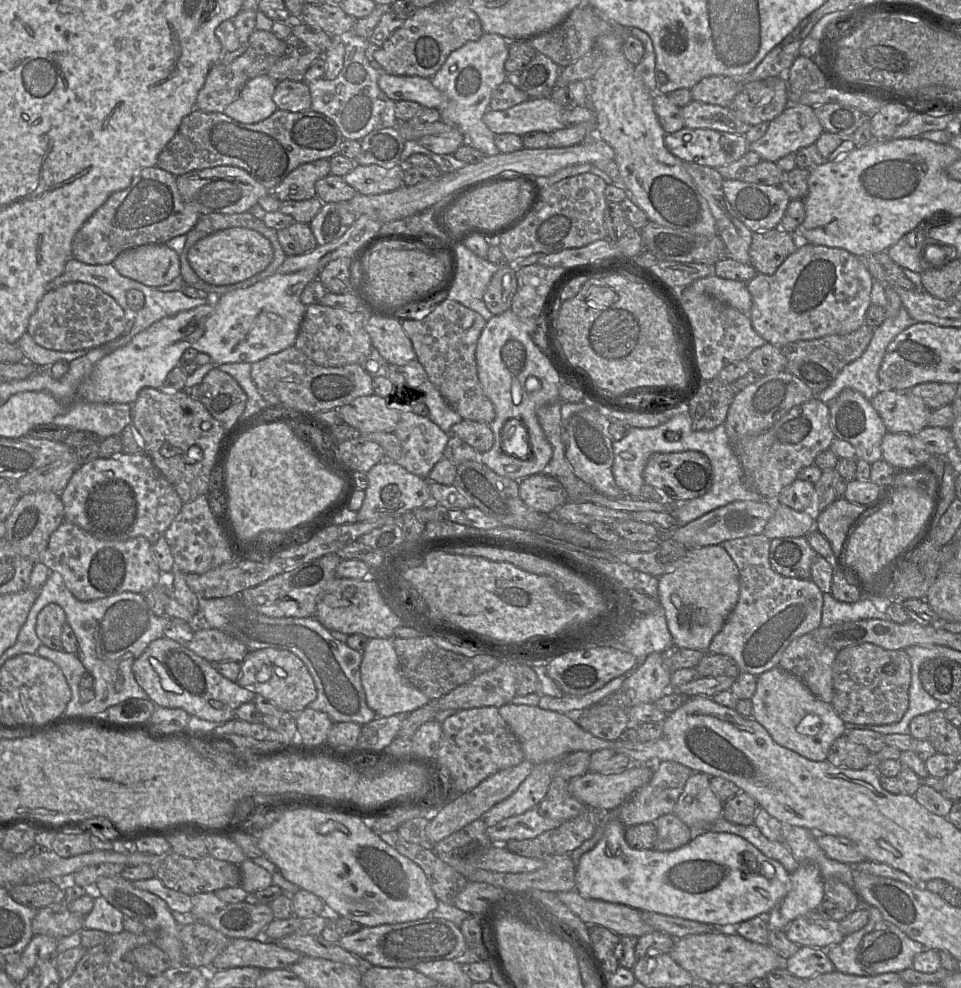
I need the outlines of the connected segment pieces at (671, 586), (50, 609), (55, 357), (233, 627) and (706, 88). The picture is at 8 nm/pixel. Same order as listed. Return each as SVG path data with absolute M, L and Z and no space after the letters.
M722 545L696 547L688 550L674 571L658 578L659 599L674 645L707 652L739 599L736 563Z
M49 603L38 614L36 634L42 644L56 651L62 649L62 630L67 622L65 611L55 603Z
M24 333L17 343L23 351L24 360L46 369L53 363L64 360L70 363L72 360L81 357L90 349L76 351L58 351L38 345L31 335Z
M239 595L198 600L205 625L239 640L249 652L273 648L289 651L301 659L312 676L317 691L316 700L308 706L311 709L328 714L333 723L354 722L363 726L377 717L366 703L361 684L363 652L353 650L333 638L330 631L314 617L268 617L248 607Z
M729 76L705 77L691 89L692 98L694 101L728 107L742 85L740 79Z

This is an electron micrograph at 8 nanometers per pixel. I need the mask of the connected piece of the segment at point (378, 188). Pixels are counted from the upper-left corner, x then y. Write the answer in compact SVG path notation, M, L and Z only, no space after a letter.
M404 163L393 167L356 165L344 180L364 195L390 192L404 185Z

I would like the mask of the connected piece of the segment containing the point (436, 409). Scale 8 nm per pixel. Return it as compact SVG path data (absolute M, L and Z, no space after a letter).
M430 381L424 382L416 390L424 392L424 397L419 400L422 400L428 407L428 418L444 432L450 433L451 427L463 420Z

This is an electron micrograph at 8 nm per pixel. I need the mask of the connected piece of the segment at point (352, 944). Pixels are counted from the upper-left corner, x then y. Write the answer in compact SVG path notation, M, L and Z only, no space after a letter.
M434 917L375 927L363 926L351 935L341 936L337 944L358 956L364 965L386 968L414 969L420 963L453 960L467 950L467 942L459 926Z

